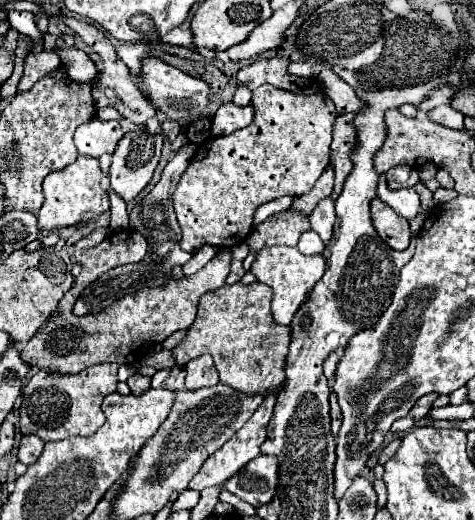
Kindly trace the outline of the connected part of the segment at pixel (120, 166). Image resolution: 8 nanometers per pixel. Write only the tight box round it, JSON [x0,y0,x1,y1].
[109,129,163,201]

